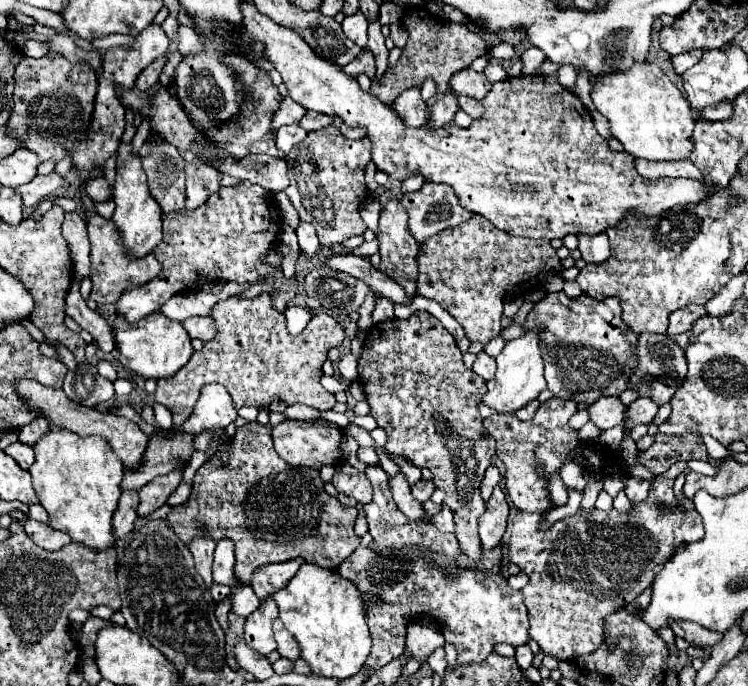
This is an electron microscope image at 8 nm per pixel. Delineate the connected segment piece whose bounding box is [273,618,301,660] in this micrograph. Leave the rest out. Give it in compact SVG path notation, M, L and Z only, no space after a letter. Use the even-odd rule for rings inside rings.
M277 618L273 622L273 632L275 632L275 640L277 640L277 650L283 658L289 658L289 660L297 660L301 656L301 648L297 644L297 640L285 630L285 626L281 624L281 620Z

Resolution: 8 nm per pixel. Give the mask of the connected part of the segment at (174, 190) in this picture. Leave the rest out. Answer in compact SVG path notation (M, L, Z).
M151 144L151 154L143 158L147 184L163 212L185 208L185 164L171 144Z

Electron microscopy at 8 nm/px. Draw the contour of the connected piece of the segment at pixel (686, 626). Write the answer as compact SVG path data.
M671 620L669 622L669 628L673 630L673 634L685 638L687 642L691 642L693 646L699 646L699 648L705 648L705 646L715 646L723 634L717 634L713 630L707 630L699 624L693 624L693 622L685 622L685 620Z

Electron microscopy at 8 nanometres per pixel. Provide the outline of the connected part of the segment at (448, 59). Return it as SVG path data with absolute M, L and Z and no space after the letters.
M419 20L419 24L409 26L409 40L403 48L401 58L397 60L395 68L387 70L381 86L379 80L373 78L371 80L371 94L377 96L379 100L383 100L385 104L393 104L395 98L407 90L413 88L415 84L423 84L425 78L433 78L437 82L439 92L443 92L443 88L449 86L449 78L457 72L461 72L463 68L469 68L471 62L475 58L479 58L479 52L483 52L483 40L473 34L471 30L467 30L463 24L453 24L453 22L437 22L437 20Z

